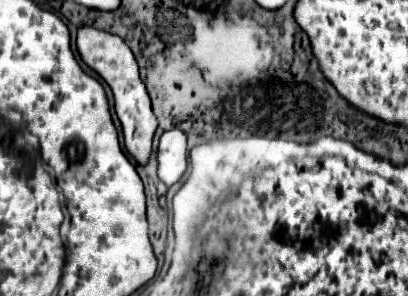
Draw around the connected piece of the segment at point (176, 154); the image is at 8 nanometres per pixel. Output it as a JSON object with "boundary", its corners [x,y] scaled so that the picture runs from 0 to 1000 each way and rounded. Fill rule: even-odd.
{"boundary":[[[412,439],[392,459],[387,486],[387,601],[407,622],[422,628],[431,622],[446,588],[456,581],[461,534],[456,534],[456,453],[441,439]]]}

